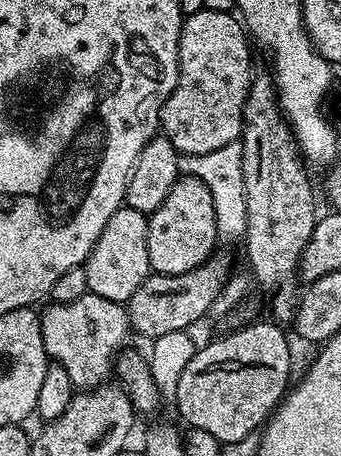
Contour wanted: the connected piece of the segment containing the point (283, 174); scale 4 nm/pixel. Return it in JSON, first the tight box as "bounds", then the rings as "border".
{"bounds":[241,74,316,325],"border":[[[255,74],[250,81],[248,97],[242,110],[241,140],[244,145],[244,197],[248,200],[248,221],[246,222],[246,259],[254,270],[254,279],[270,291],[270,311],[273,322],[286,325],[293,320],[300,298],[300,276],[298,263],[302,259],[304,249],[312,237],[312,229],[316,222],[314,215],[314,187],[306,176],[307,168],[294,142],[294,133],[286,121],[281,107],[278,106],[278,90],[269,74]]]}

